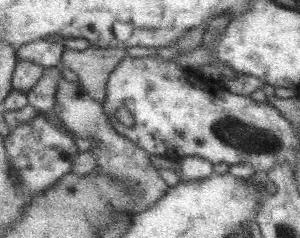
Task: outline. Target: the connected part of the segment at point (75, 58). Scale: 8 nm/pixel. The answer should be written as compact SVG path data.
M91 45L82 51L66 49L60 65L76 75L86 91L100 103L107 100L110 74L128 57L126 48L95 48Z

